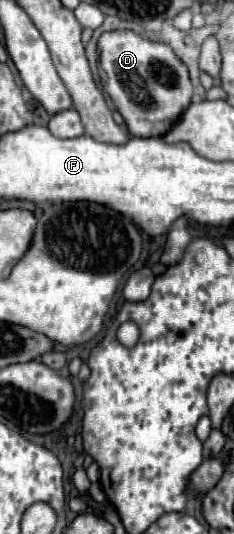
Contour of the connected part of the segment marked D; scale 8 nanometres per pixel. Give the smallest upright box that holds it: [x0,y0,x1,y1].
[99,30,193,136]

